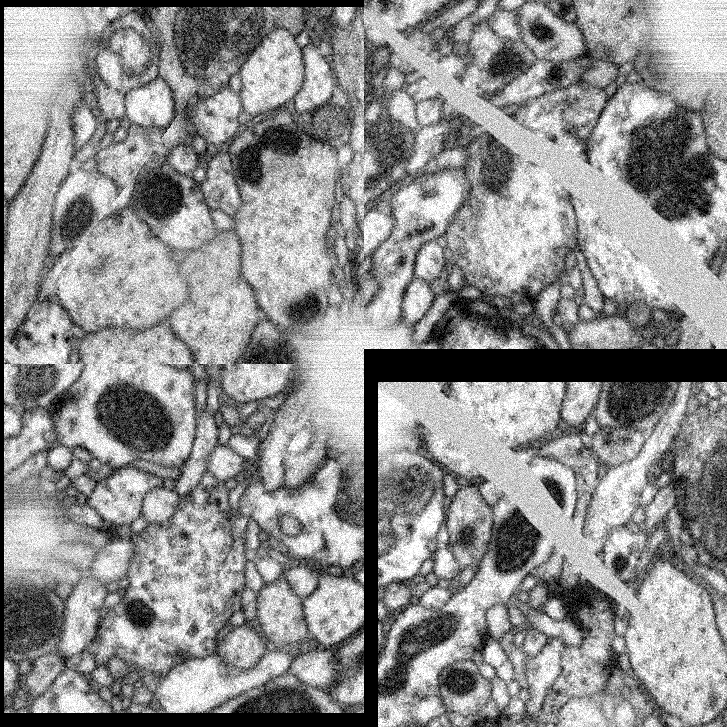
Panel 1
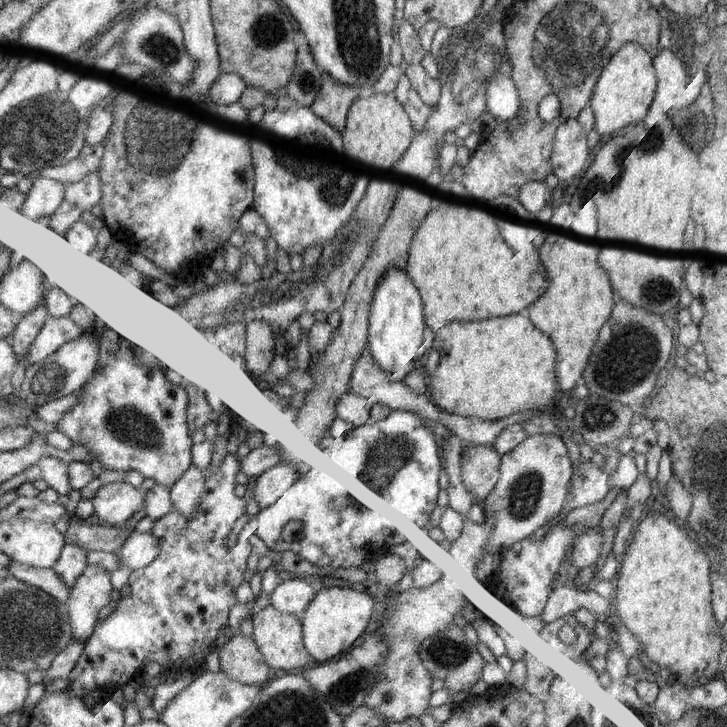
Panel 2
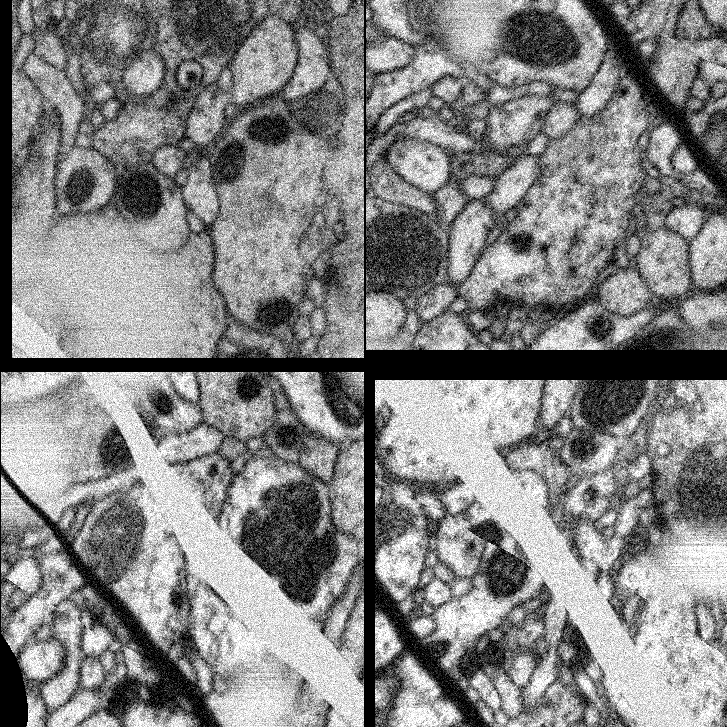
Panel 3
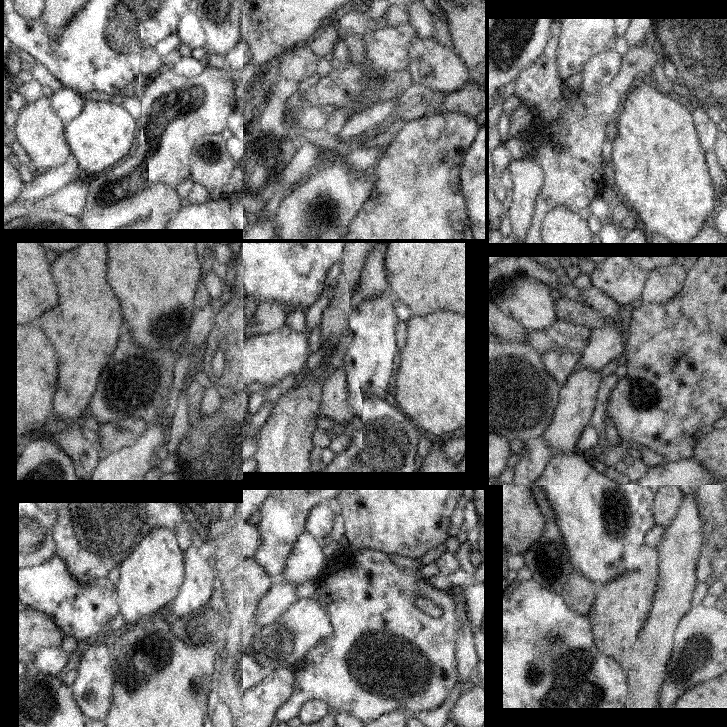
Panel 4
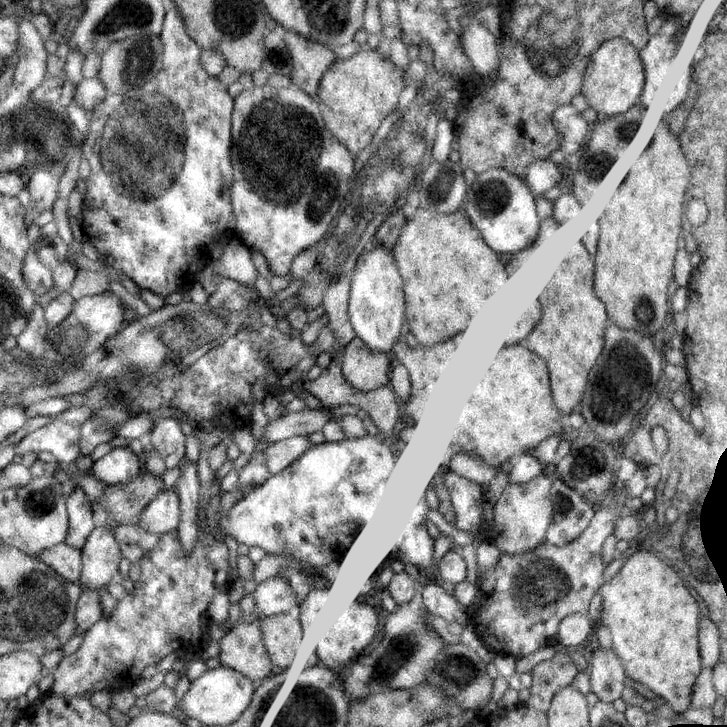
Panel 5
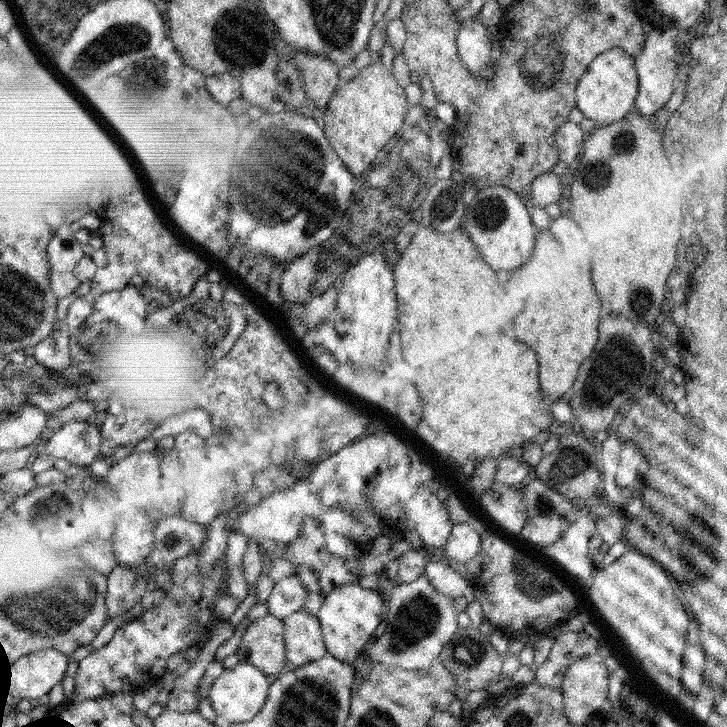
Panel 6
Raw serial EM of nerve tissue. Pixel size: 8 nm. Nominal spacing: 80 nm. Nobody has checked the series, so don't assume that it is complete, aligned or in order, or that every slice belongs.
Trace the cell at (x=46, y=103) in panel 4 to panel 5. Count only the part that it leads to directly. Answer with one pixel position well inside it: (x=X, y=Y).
(x=285, y=640)

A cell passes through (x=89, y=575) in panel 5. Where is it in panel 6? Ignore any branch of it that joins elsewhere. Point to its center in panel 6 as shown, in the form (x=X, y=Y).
(x=135, y=538)

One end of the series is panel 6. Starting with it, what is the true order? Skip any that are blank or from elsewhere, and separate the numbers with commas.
6, 5, 2, 3, 1, 4

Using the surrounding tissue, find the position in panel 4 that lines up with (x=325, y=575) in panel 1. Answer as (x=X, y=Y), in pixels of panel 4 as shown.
(x=89, y=102)

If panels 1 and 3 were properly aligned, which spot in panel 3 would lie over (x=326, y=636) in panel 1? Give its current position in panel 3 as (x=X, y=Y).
(x=709, y=280)

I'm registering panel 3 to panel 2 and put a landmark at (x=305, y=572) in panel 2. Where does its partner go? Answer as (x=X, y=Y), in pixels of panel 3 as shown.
(x=694, y=201)

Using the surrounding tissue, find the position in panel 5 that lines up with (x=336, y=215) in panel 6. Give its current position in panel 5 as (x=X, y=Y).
(x=340, y=192)

